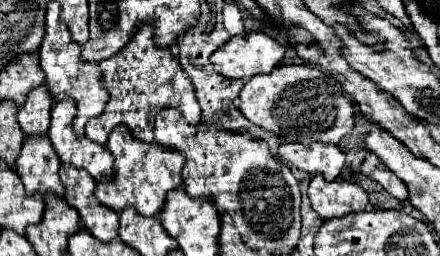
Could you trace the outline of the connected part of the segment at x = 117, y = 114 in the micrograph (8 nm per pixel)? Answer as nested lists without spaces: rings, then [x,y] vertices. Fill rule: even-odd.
[[[142,27],[134,39],[110,59],[100,61],[104,85],[110,93],[110,101],[102,115],[86,123],[86,137],[98,145],[106,145],[110,127],[126,125],[134,139],[150,141],[154,133],[154,117],[162,109],[178,109],[190,125],[200,125],[200,105],[194,97],[192,83],[178,59],[170,51],[162,51],[152,41],[152,27]]]

